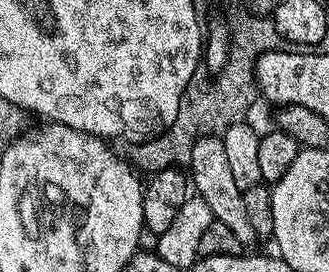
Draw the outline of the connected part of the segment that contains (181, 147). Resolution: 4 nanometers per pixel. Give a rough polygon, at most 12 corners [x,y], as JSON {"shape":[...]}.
{"shape":[[280,34],[238,36],[218,81],[185,83],[166,132],[127,143],[127,161],[153,174],[187,165],[197,136],[247,121],[255,62]]}

